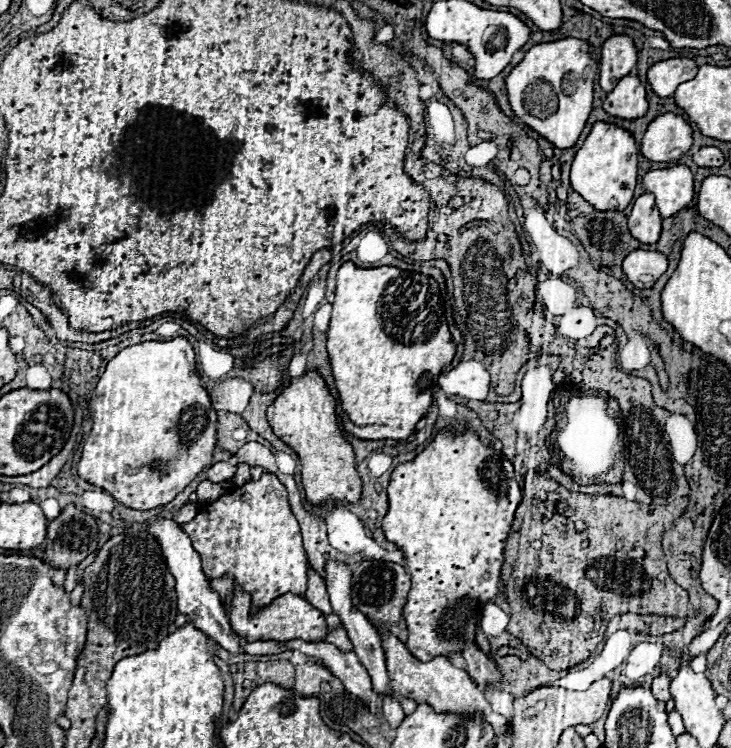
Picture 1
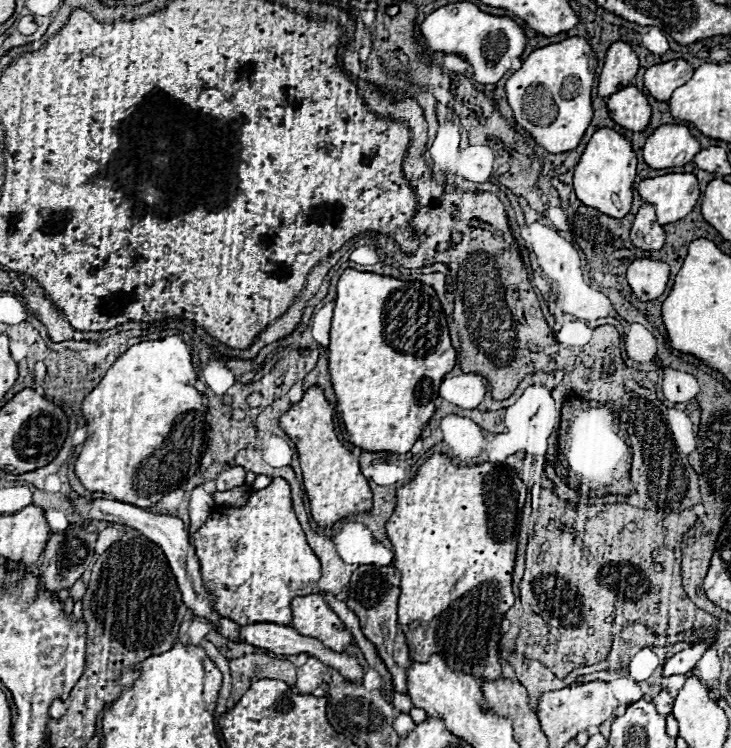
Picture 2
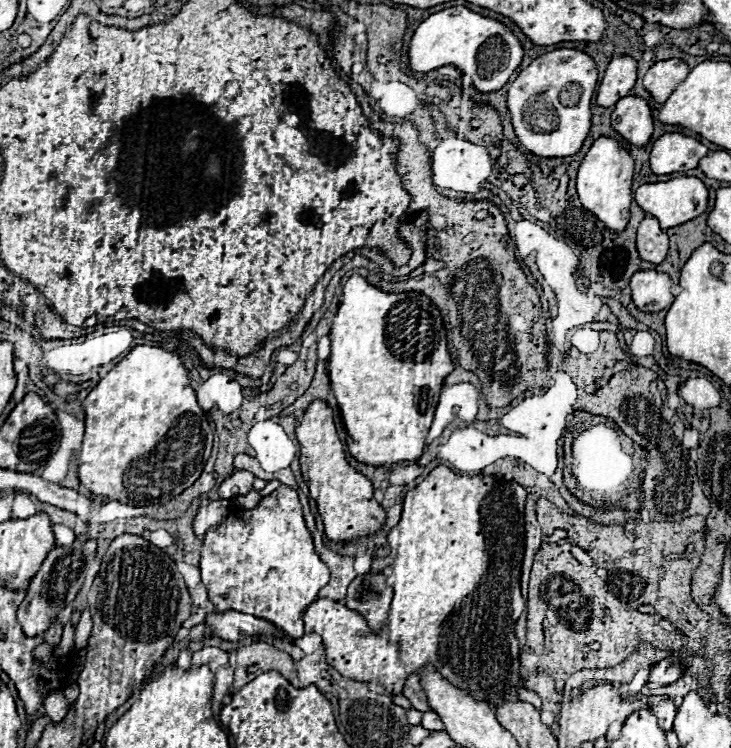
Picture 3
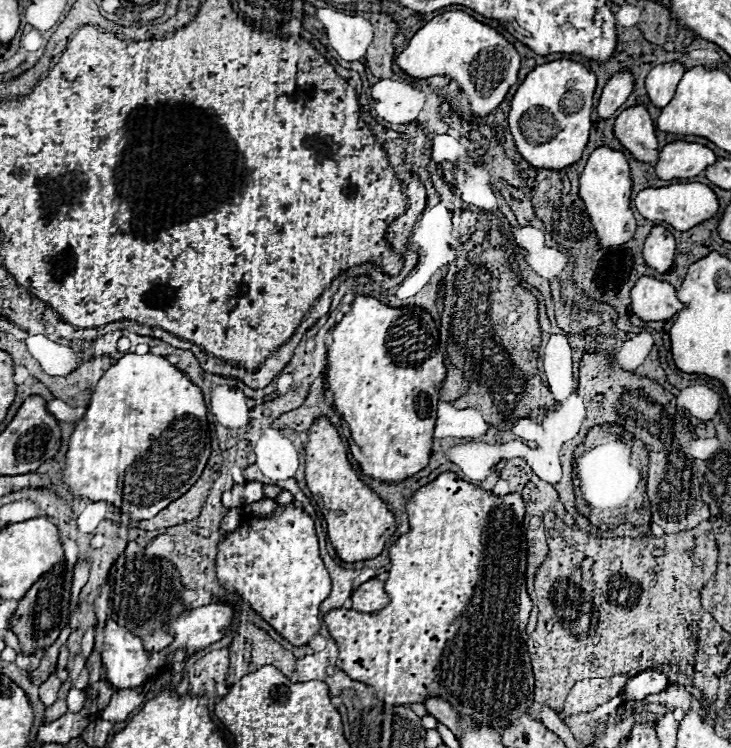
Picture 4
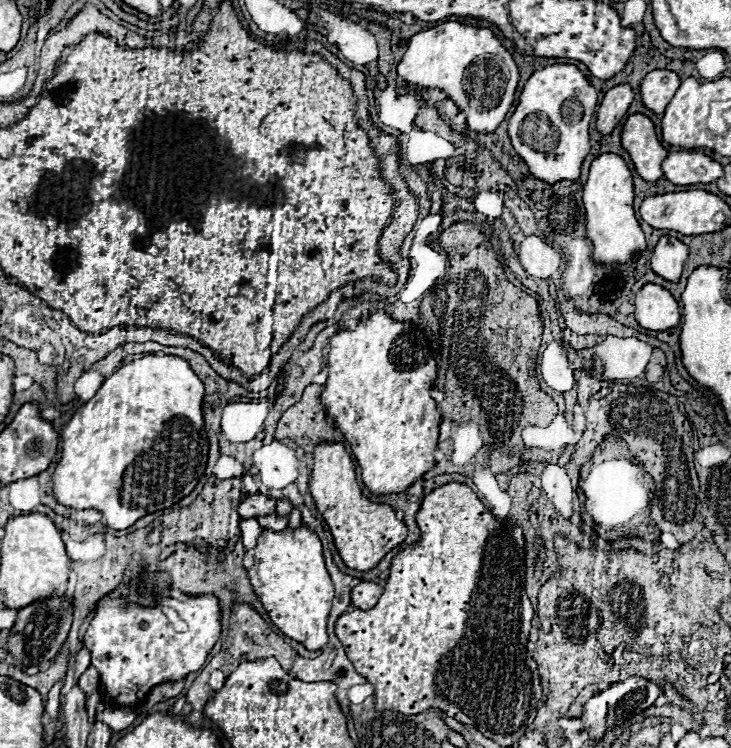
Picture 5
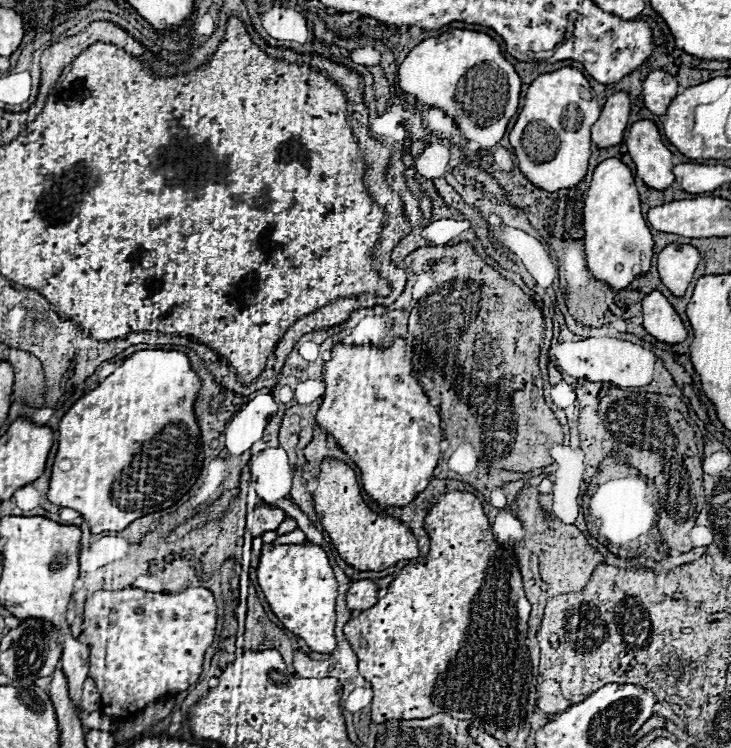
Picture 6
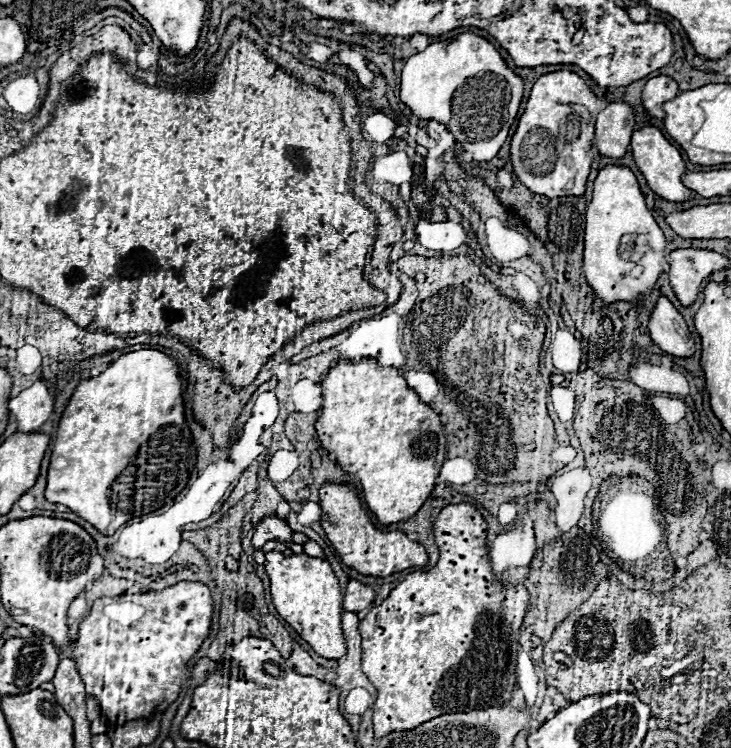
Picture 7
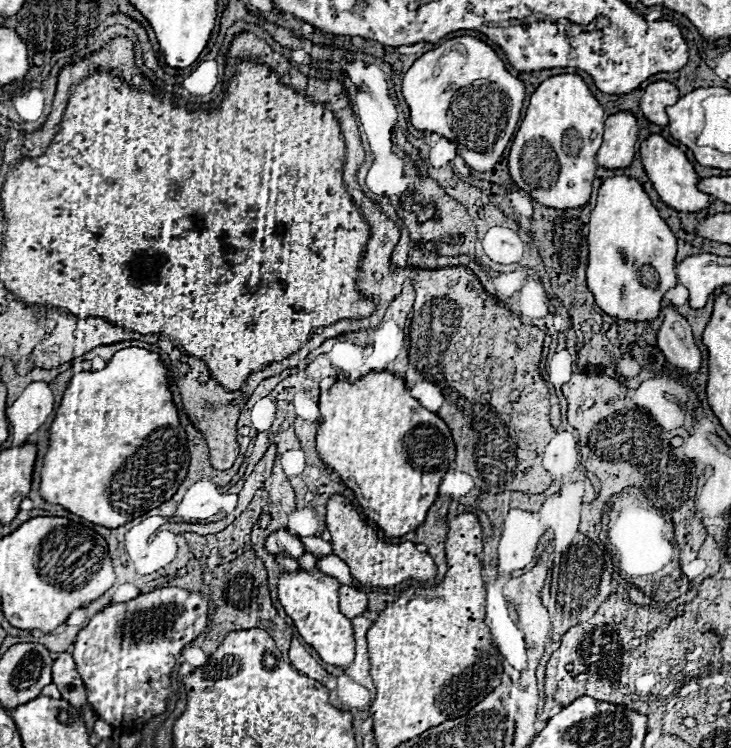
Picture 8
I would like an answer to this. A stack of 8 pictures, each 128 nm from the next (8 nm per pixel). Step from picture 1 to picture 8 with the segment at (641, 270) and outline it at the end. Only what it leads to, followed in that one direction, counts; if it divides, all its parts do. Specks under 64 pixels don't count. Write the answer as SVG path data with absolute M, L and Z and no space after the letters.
M674 306L664 308L664 322L658 330L658 348L672 366L688 372L696 372L700 368L702 356L694 342L692 328L686 318L674 310Z

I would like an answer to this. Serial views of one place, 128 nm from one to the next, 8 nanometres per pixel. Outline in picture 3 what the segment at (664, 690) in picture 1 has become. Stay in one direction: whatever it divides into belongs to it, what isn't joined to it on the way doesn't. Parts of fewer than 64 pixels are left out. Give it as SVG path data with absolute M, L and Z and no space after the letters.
M668 698L668 700L662 700L660 704L656 704L656 706L652 708L652 712L658 716L660 726L668 732L668 730L672 728L674 716L676 716L676 706L674 706L674 702L672 702L670 698Z

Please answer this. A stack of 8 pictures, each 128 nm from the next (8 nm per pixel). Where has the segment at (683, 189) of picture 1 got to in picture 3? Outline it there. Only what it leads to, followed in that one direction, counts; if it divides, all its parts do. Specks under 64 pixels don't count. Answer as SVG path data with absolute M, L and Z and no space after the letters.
M682 176L682 178L672 178L668 182L642 184L634 192L634 200L638 202L638 206L646 214L656 216L664 230L668 230L672 226L680 226L680 224L700 216L702 212L706 212L706 208L708 208L708 188L696 176Z

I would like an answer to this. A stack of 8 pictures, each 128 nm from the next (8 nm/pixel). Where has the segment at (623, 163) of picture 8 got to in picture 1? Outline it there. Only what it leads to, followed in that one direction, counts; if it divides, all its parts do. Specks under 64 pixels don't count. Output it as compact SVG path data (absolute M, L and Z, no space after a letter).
M616 34L616 36L610 36L604 46L602 46L602 58L600 58L600 86L604 92L612 90L612 86L616 86L616 82L624 76L624 74L630 74L632 68L636 66L636 48L634 48L634 42L630 36L626 34Z

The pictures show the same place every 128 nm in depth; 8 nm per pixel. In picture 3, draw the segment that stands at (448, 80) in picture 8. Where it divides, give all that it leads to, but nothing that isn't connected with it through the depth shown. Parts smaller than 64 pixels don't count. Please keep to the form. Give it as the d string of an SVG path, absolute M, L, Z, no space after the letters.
M452 6L430 14L416 28L408 48L410 68L414 72L430 72L444 64L454 64L472 78L472 84L478 92L500 90L520 66L522 56L524 50L514 32L510 32L500 20L486 18L464 6Z

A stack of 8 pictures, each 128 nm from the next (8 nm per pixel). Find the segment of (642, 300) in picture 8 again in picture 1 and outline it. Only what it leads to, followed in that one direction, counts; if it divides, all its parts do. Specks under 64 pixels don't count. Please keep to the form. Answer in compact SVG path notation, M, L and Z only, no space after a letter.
M598 120L572 160L570 184L596 210L624 210L634 196L638 176L636 172L638 148L634 136L616 124L606 124Z

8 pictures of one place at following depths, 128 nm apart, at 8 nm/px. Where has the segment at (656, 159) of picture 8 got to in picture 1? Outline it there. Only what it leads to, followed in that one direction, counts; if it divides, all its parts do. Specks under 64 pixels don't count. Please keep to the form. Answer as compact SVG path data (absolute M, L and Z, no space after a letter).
M624 76L618 80L612 92L608 92L604 100L604 110L612 116L620 116L626 120L634 120L646 114L648 100L646 100L646 88L640 82L638 76Z

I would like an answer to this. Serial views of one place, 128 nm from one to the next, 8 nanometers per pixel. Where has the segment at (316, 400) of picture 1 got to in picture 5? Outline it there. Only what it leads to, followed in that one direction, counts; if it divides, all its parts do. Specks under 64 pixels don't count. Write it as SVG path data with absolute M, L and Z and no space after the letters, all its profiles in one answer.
M320 442L314 446L312 472L310 472L310 492L318 512L324 516L336 550L340 552L344 564L354 570L374 568L392 548L406 540L406 526L396 518L388 504L370 502L356 482L356 470L350 454L344 450L342 442Z

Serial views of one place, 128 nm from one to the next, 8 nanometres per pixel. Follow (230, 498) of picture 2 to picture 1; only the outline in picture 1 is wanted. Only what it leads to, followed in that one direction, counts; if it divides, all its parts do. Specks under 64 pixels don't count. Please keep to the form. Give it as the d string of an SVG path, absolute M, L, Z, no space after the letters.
M202 480L196 488L196 494L198 494L198 502L214 502L218 500L222 494L226 494L228 490L232 488L230 482L220 482L220 484L214 484L210 480Z

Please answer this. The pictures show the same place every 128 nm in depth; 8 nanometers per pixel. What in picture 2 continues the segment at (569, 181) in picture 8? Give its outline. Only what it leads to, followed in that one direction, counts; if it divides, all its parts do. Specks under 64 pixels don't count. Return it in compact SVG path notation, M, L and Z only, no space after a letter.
M566 38L556 44L548 44L544 48L536 48L522 64L520 70L516 70L508 80L506 80L506 94L508 94L508 104L514 112L516 122L528 130L534 140L548 152L560 154L560 152L570 152L580 144L580 138L584 136L590 118L592 118L592 84L594 84L594 52L590 44L584 38Z

